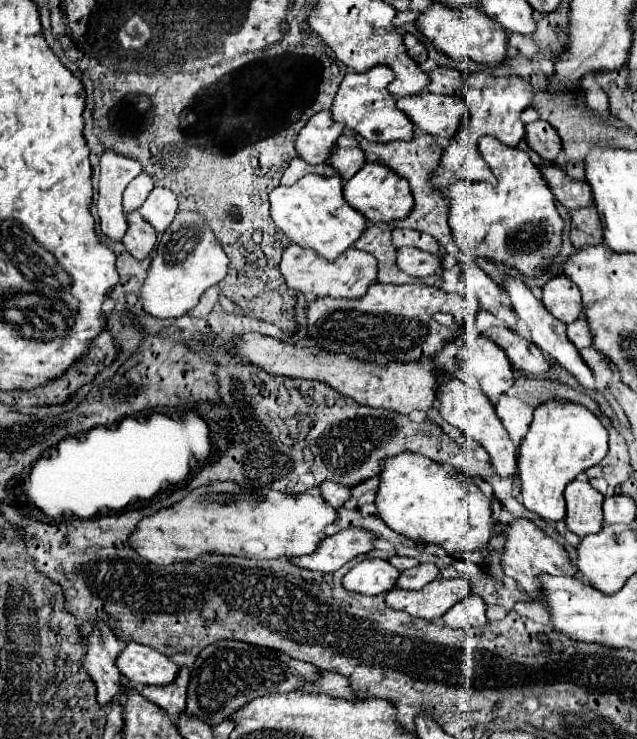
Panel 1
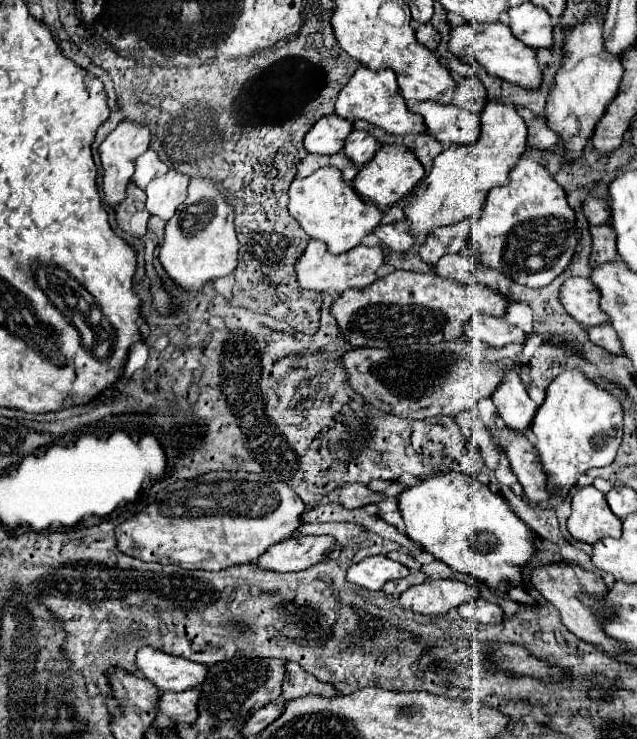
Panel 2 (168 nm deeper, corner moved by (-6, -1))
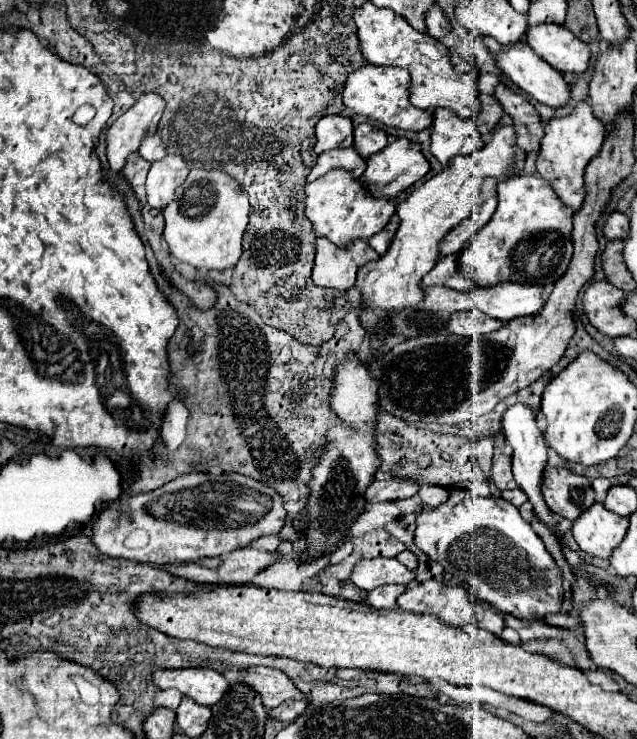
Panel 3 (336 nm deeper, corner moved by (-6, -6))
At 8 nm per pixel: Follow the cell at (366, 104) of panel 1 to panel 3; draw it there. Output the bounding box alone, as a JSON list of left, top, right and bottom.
[343,66,433,132]

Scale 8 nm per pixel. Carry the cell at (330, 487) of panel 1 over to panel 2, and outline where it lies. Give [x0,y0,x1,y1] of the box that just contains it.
[339,485,385,509]

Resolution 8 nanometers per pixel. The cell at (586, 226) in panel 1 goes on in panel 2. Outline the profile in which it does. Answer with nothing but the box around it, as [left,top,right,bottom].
[589,225,617,267]

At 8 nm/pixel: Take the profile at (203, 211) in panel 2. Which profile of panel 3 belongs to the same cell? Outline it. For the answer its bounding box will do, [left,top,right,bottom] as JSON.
[163,172,249,270]

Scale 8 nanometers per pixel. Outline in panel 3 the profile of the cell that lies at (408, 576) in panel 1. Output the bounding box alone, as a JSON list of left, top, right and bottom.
[365,584,405,608]

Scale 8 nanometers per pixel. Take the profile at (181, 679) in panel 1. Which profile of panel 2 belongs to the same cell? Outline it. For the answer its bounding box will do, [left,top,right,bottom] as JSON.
[159,689,199,723]

